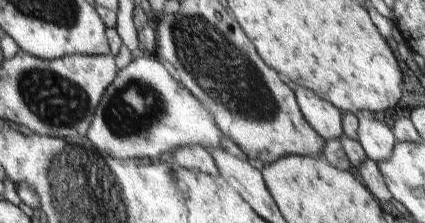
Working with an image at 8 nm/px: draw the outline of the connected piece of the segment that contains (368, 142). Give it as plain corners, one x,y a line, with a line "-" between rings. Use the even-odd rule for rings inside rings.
357,114
358,143
366,155
374,163
380,163
392,157
392,149
396,139
392,130
385,123
374,120
370,114

